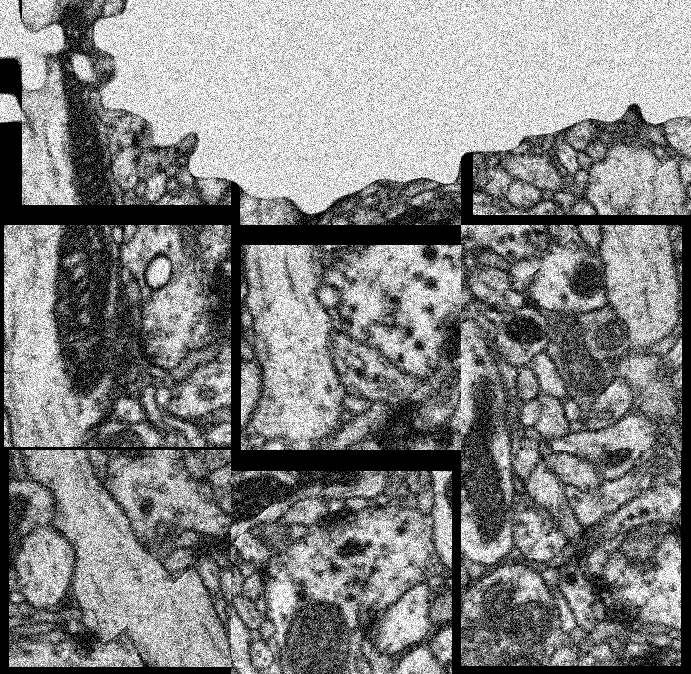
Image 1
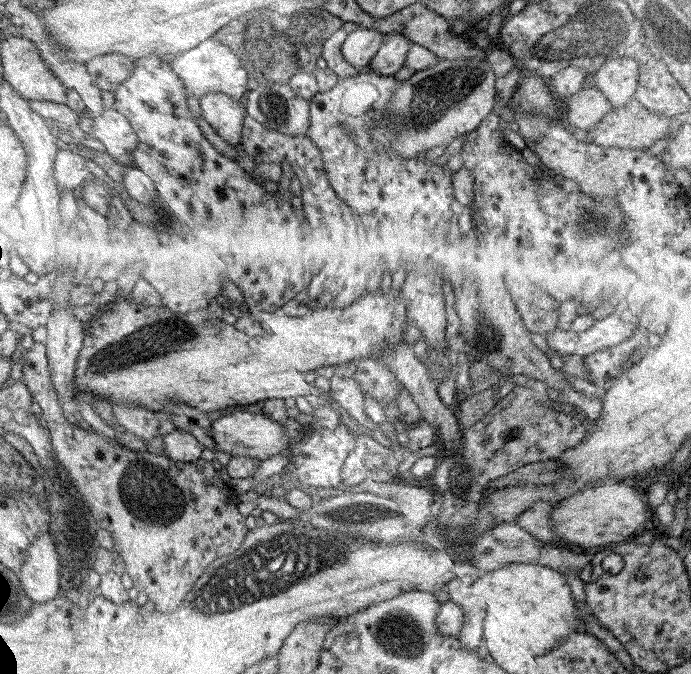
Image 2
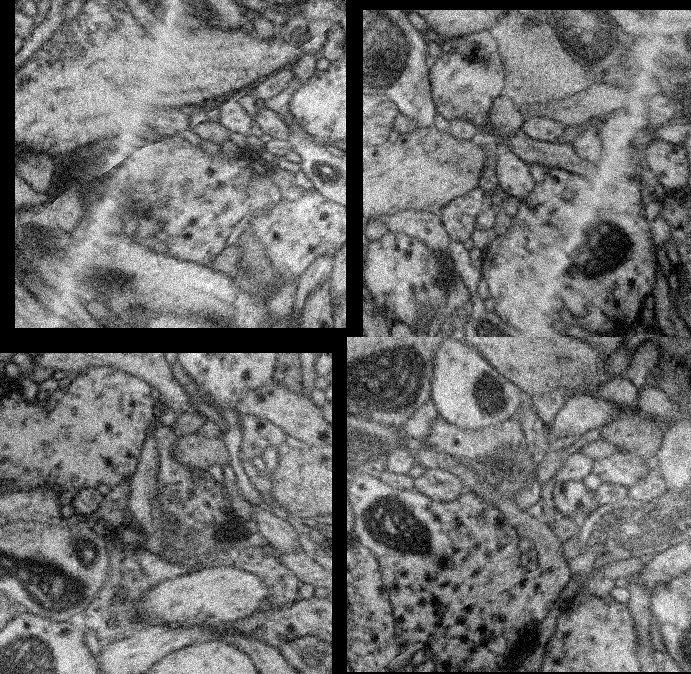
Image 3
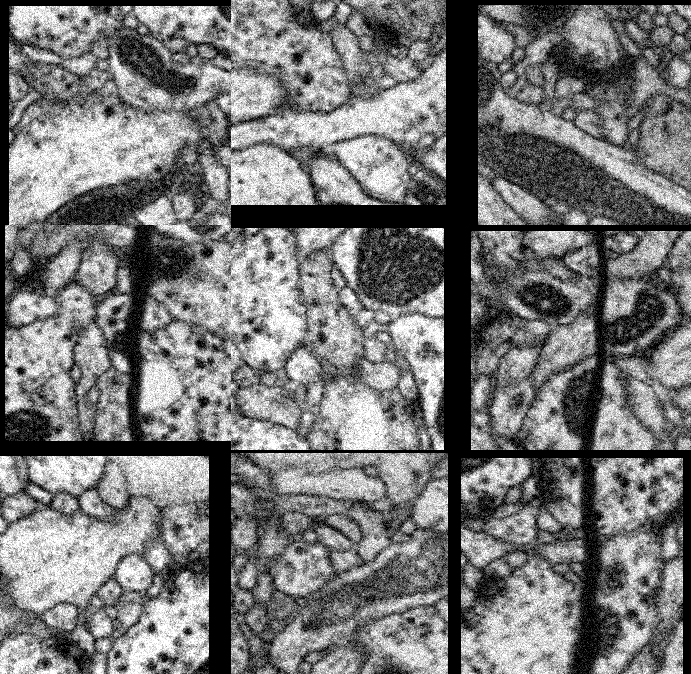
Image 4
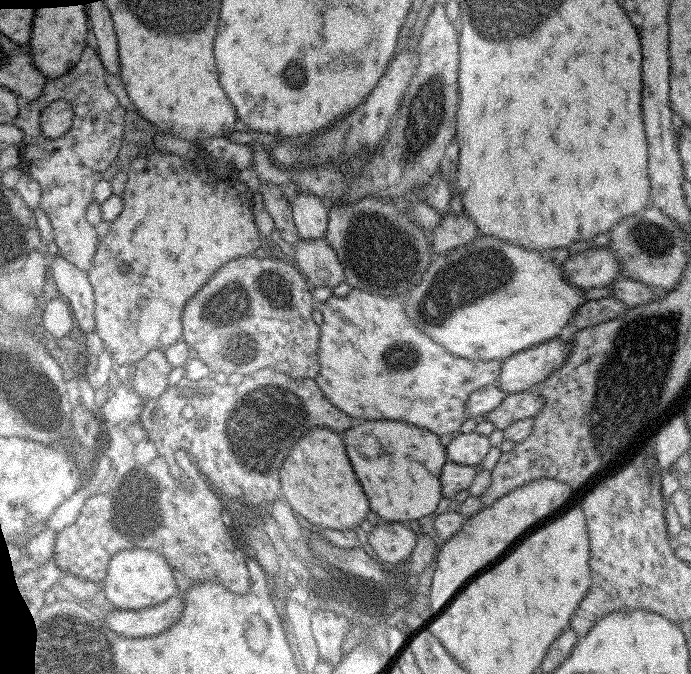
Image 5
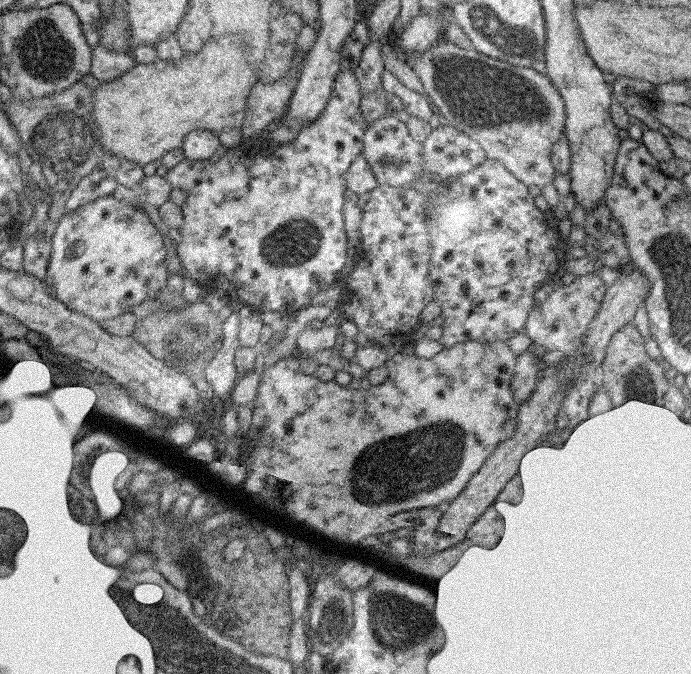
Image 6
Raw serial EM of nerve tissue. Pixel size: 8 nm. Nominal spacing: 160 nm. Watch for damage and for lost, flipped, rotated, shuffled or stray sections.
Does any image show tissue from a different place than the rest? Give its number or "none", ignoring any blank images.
5

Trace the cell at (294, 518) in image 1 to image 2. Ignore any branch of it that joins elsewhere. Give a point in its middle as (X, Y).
(540, 313)

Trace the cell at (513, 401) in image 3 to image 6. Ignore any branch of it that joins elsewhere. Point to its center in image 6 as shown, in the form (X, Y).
(503, 19)

